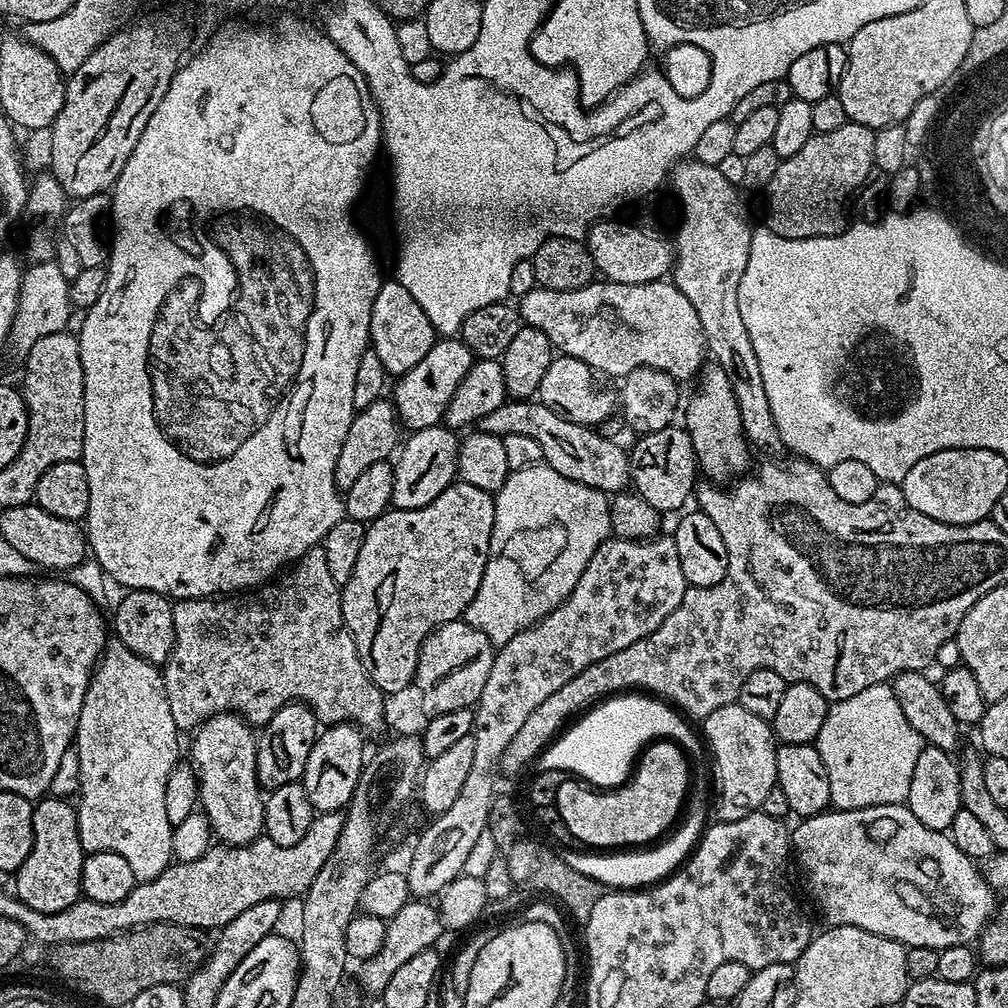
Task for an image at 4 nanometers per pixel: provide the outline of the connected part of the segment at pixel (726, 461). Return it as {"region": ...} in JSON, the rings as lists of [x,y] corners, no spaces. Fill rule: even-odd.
{"region":[[[712,362],[703,369],[699,380],[700,385],[697,386],[696,393],[693,394],[692,401],[684,412],[682,424],[690,434],[690,442],[694,446],[699,471],[703,475],[705,472],[708,475],[705,477],[709,481],[724,482],[727,481],[724,479],[731,472],[744,474],[749,471],[748,448],[750,449],[750,444],[744,434],[742,414],[738,410],[738,398],[734,396],[728,375],[719,364]]]}

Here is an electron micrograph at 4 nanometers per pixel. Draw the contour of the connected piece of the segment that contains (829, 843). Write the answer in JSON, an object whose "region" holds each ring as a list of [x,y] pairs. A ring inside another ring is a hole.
{"region":[[[907,803],[870,806],[849,812],[829,810],[819,812],[816,816],[801,819],[799,823],[800,825],[796,829],[794,827],[791,829],[790,844],[795,855],[796,852],[800,855],[800,868],[804,871],[805,878],[808,879],[808,888],[812,891],[812,896],[816,899],[821,914],[829,920],[827,922],[829,925],[853,924],[856,928],[866,930],[870,934],[878,934],[896,940],[899,944],[908,948],[930,947],[939,950],[946,946],[954,946],[958,943],[958,938],[968,938],[964,936],[979,937],[984,925],[988,923],[994,911],[994,903],[992,904],[994,892],[985,882],[981,869],[970,857],[962,854],[962,850],[958,850],[958,846],[954,846],[951,835],[944,832],[935,832],[926,826],[922,826],[922,822],[918,822],[918,818],[914,818],[914,814],[908,809]]]}

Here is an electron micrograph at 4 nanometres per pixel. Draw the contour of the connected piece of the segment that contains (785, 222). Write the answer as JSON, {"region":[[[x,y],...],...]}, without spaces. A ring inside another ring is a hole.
{"region":[[[849,122],[839,130],[813,134],[798,154],[783,157],[766,189],[771,231],[791,240],[843,232],[850,223],[850,201],[874,169],[875,137],[873,129]]]}

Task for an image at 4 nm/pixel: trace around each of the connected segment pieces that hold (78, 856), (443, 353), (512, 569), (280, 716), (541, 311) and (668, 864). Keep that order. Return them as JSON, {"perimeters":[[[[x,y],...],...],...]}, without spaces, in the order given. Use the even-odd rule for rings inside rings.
{"perimeters":[[[[41,798],[32,810],[32,849],[14,874],[16,899],[39,912],[54,914],[81,899],[82,866],[86,855],[80,841],[80,818],[64,798]]],[[[459,338],[437,339],[430,350],[430,354],[426,354],[426,358],[422,358],[422,362],[418,362],[418,366],[414,366],[409,372],[403,373],[397,379],[400,381],[397,382],[396,389],[392,393],[390,392],[390,399],[396,406],[396,411],[403,427],[412,432],[417,432],[423,428],[437,427],[444,419],[446,406],[450,406],[450,398],[454,398],[462,378],[466,378],[466,374],[471,370],[473,363],[474,357],[472,351],[465,346],[463,340]]],[[[543,462],[526,470],[509,471],[495,498],[494,530],[490,534],[490,554],[482,574],[482,586],[478,586],[478,594],[464,611],[463,619],[470,626],[482,630],[493,645],[499,646],[539,623],[571,594],[594,550],[609,539],[612,527],[608,513],[610,500],[605,493],[566,478]]],[[[289,702],[270,718],[270,722],[263,725],[262,731],[258,736],[256,746],[256,777],[260,783],[261,789],[271,790],[278,786],[297,783],[303,777],[306,770],[306,762],[310,758],[310,750],[314,746],[318,735],[318,721],[312,709],[303,702]]],[[[667,279],[651,280],[649,284],[593,282],[585,288],[565,292],[532,286],[518,303],[518,311],[527,327],[538,328],[551,338],[553,349],[586,362],[600,374],[623,378],[636,367],[654,367],[668,372],[677,382],[684,382],[692,375],[695,377],[705,363],[706,329],[700,321],[700,312],[689,296]]],[[[686,816],[683,817],[684,825],[682,820],[679,827],[667,839],[647,850],[616,850],[611,854],[592,854],[596,856],[587,856],[584,852],[572,852],[567,853],[566,859],[570,866],[574,866],[574,870],[582,870],[582,874],[594,878],[612,890],[636,890],[641,886],[655,885],[669,874],[675,873],[687,861],[705,831],[706,823],[704,824],[702,817]],[[648,850],[649,852],[644,852]]]]}

